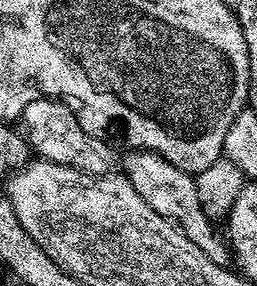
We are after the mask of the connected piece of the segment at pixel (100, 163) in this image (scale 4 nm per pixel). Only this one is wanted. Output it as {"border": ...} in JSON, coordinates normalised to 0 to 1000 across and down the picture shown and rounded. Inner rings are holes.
{"border":[[[156,339],[148,353],[128,353],[82,395],[74,451],[148,552],[304,591],[358,619],[401,619],[444,601],[440,521],[420,507],[428,497],[409,479],[374,479],[323,458],[300,392],[249,353],[222,353],[210,339]]]}

